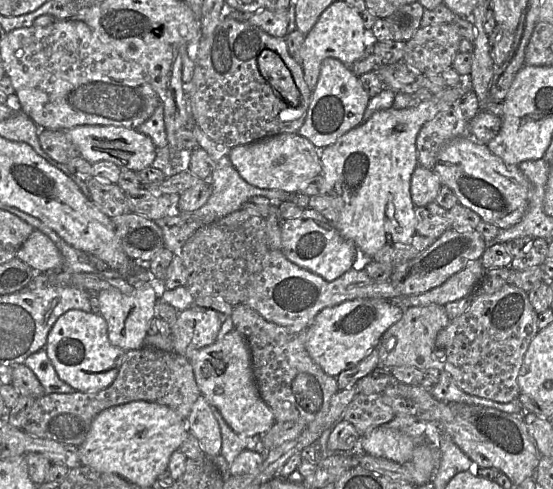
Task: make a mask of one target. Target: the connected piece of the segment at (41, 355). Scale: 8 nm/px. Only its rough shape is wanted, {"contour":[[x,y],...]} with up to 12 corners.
{"contour":[[45,349],[23,364],[35,374],[45,394],[76,391],[59,378]]}

